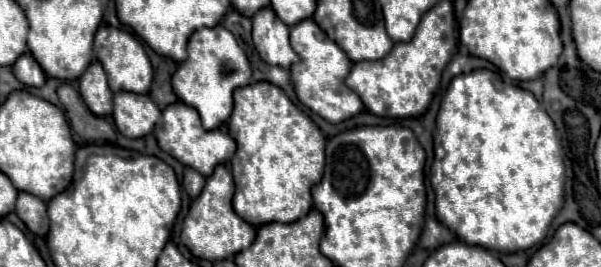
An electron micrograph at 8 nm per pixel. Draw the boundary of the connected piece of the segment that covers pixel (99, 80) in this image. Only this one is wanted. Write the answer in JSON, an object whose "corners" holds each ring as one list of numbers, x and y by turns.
{"corners":[[94,61,80,77,80,93,94,115,112,113,112,91,108,87,104,67,98,61]]}

